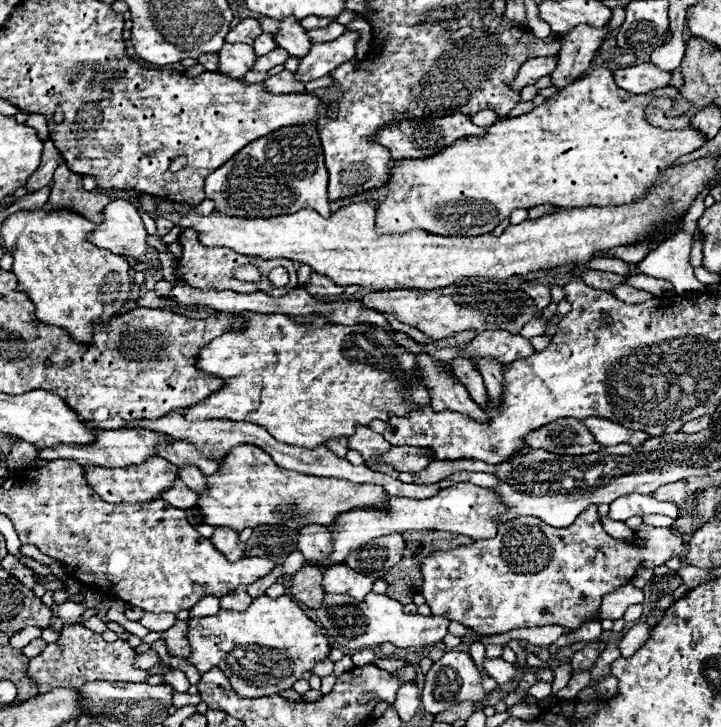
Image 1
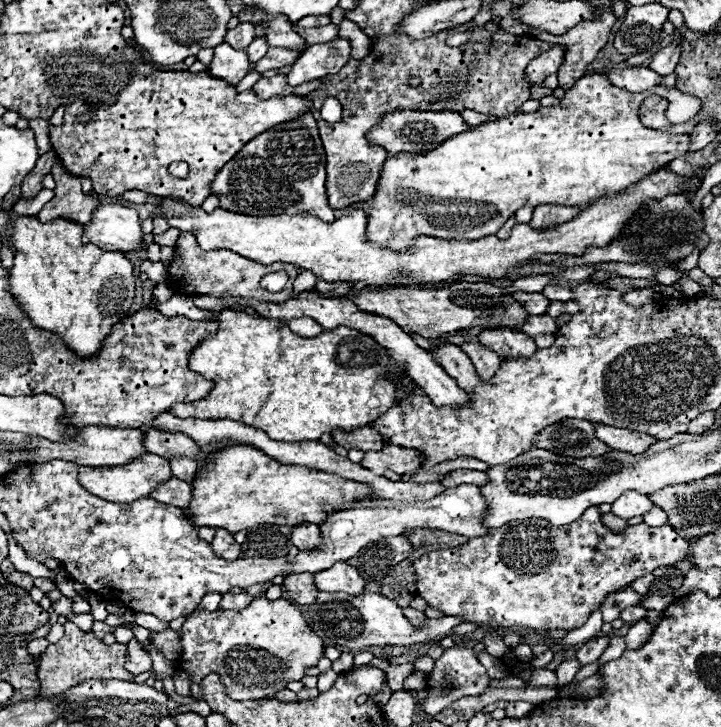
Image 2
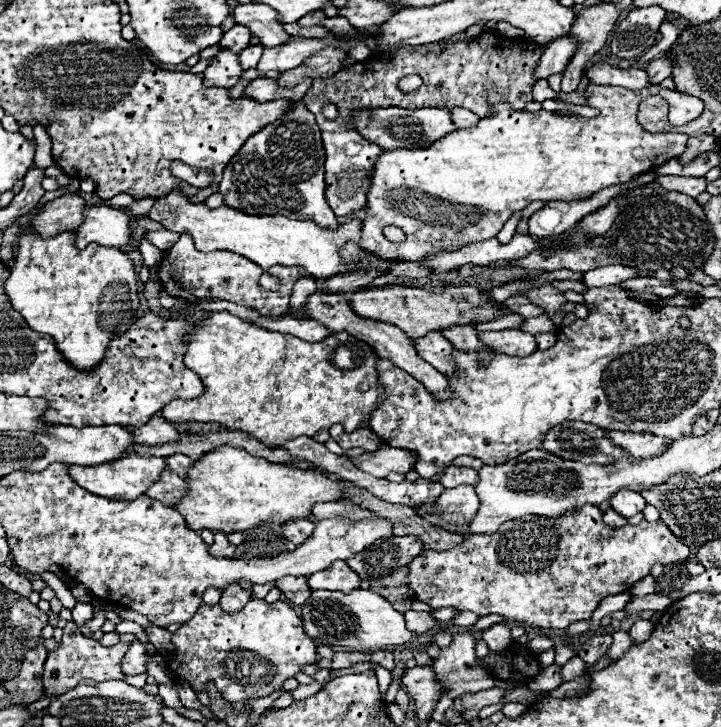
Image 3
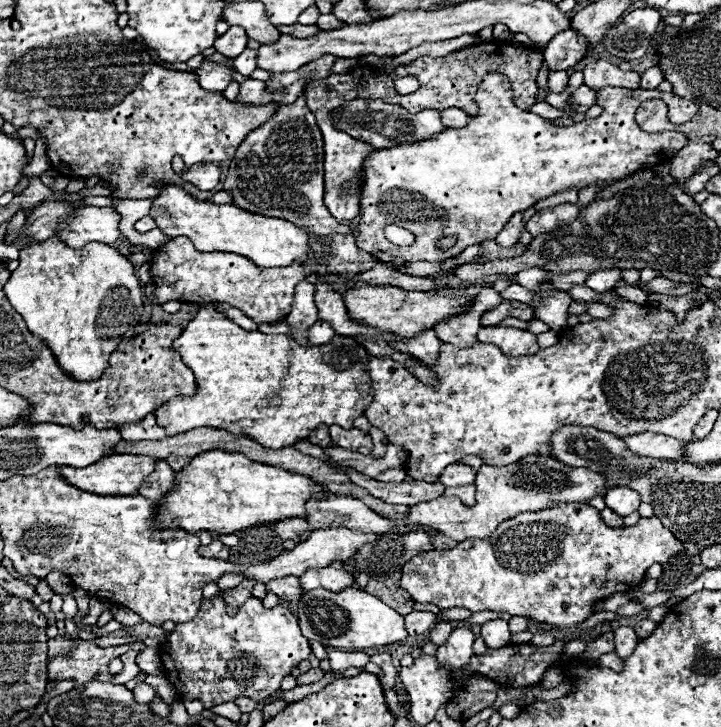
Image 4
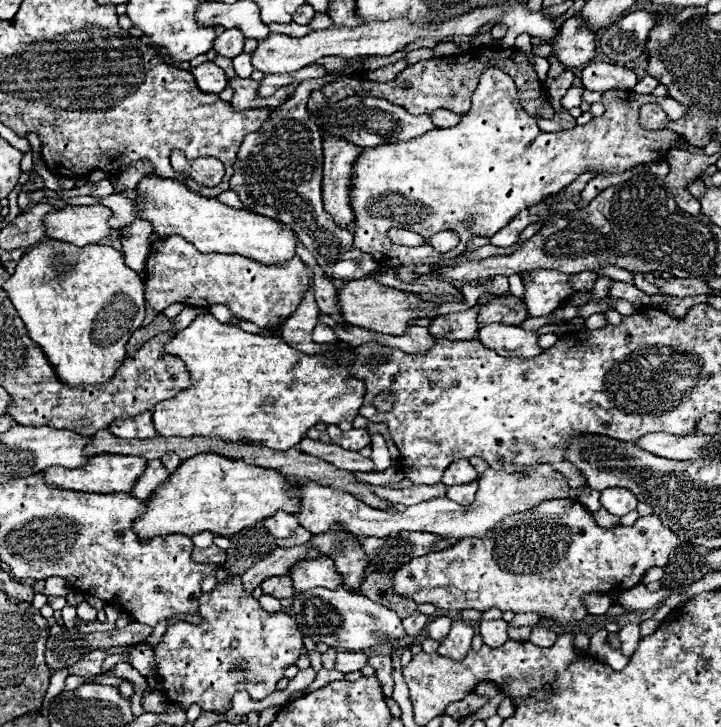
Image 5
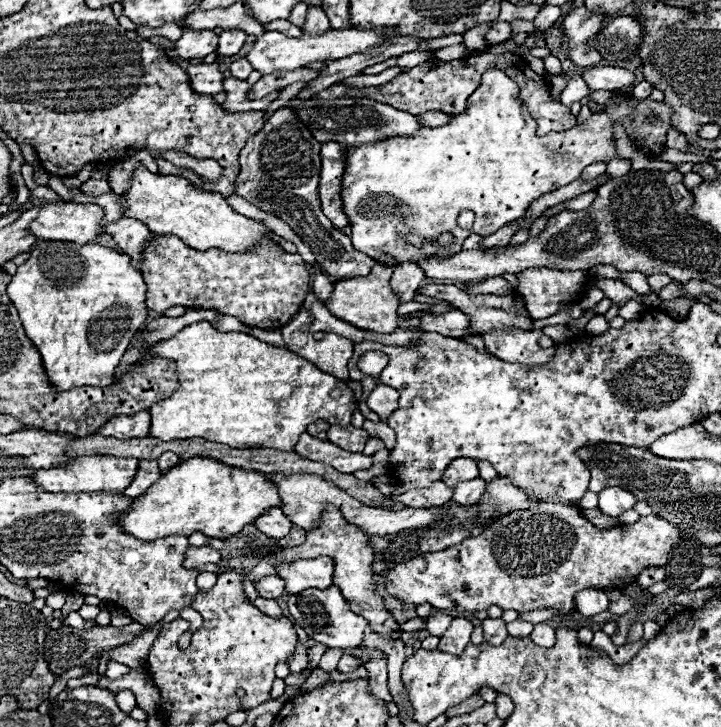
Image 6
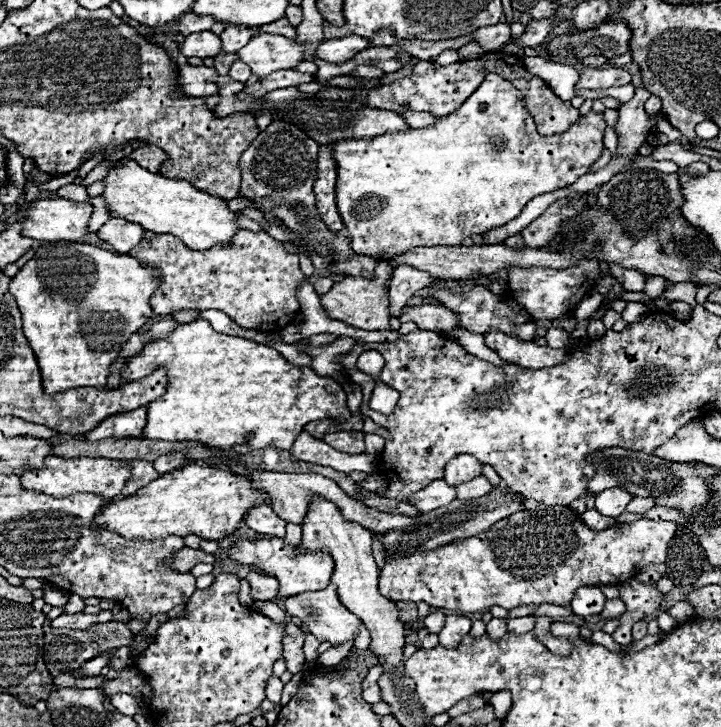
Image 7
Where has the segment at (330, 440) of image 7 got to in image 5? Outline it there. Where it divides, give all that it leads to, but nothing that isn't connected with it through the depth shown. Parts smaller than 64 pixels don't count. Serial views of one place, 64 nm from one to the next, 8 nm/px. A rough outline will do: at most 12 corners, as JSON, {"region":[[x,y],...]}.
{"region":[[328,426],[332,444],[346,450],[360,450],[370,444],[364,428],[344,432]]}

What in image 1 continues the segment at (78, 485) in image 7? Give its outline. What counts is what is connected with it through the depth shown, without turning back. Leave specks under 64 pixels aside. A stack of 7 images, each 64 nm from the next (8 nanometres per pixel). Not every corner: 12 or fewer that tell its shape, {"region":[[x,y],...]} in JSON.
{"region":[[164,458],[140,466],[87,466],[106,502],[158,500],[180,480]]}

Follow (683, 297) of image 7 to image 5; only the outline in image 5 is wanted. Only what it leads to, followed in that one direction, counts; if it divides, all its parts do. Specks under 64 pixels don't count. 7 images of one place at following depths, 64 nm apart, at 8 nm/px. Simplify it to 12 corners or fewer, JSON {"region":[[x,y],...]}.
{"region":[[634,273],[633,283],[650,296],[664,294],[645,280],[642,273]]}

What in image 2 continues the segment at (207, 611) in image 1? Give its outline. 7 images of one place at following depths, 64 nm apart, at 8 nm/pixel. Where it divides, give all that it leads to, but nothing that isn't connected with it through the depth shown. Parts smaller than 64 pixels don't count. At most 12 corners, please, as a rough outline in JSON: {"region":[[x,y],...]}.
{"region":[[206,594],[198,610],[214,612],[220,604],[220,594]]}

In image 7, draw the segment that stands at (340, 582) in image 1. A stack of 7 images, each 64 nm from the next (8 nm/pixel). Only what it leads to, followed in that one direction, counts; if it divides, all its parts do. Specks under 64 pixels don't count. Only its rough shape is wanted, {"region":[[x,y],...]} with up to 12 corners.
{"region":[[282,538],[240,540],[230,558],[280,580],[278,596],[322,590],[334,560]]}

